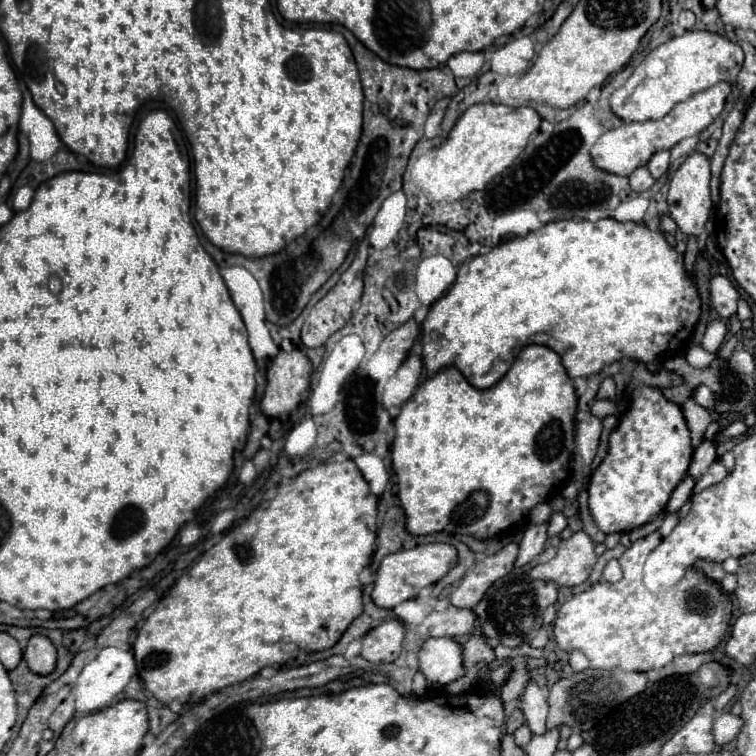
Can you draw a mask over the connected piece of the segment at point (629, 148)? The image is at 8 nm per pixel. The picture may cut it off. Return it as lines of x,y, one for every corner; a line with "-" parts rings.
720,81
718,85
714,85
714,87
706,89
706,91
700,91
696,95
692,95
690,99
678,103
662,119
648,119
648,121
642,121
642,123
630,121
630,123
620,125
618,129
606,131
598,139
598,145
594,145
594,149
590,151
592,157
594,157
594,163
600,169
606,169
608,173
630,175
640,165
646,165
656,151
660,151
660,149
672,149
682,139
686,139
690,135
698,135
700,131
704,131
722,113
724,103
726,103
728,95
732,93
732,87
734,85
728,83
728,81

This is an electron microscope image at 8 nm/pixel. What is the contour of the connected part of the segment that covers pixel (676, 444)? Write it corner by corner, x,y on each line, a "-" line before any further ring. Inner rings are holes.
640,387
632,393
630,409
610,435
610,451
592,473
588,503
596,525
604,533
632,531
654,521
666,507
670,493
688,473
692,461
690,431
678,405
666,401
660,389

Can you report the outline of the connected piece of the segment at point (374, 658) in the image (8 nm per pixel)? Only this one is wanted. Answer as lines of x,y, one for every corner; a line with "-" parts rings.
388,619
370,629
362,641
360,655
370,663
390,663
398,659
402,651
404,625
396,619

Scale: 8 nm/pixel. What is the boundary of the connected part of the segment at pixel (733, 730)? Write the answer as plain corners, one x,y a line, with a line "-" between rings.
720,713
716,719
714,719
714,741
718,745
724,745
724,743
730,743
738,731
742,727
742,719
740,717
734,717
732,713

